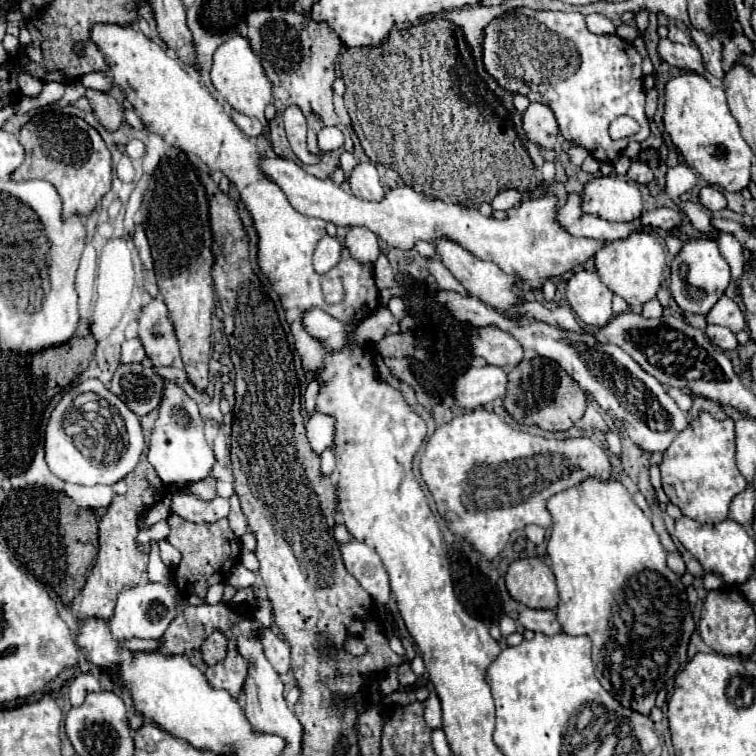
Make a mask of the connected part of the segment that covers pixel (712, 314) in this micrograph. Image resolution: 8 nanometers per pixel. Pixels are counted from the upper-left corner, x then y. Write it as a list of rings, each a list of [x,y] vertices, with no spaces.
[[[721,297],[715,307],[707,313],[707,323],[729,327],[733,333],[739,333],[745,329],[745,317],[739,309],[739,305],[731,297]]]

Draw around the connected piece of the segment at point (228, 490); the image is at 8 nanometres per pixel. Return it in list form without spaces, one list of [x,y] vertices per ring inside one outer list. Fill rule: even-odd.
[[[221,475],[217,479],[217,495],[219,497],[231,497],[235,491],[233,491],[233,485],[231,485],[231,475]]]

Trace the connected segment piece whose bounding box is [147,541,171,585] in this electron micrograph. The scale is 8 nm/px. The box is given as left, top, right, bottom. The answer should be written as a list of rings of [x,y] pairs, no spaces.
[[[153,541],[151,543],[151,553],[149,553],[149,567],[147,567],[147,579],[151,583],[169,583],[171,575],[169,575],[169,569],[163,565],[161,557],[159,557],[159,547],[157,543]]]

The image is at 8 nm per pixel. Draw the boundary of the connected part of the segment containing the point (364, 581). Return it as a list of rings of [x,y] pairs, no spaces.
[[[357,539],[339,545],[339,551],[347,571],[361,583],[361,587],[373,597],[373,601],[379,605],[387,605],[391,597],[391,587],[379,555]]]

